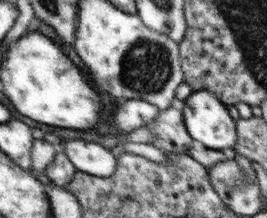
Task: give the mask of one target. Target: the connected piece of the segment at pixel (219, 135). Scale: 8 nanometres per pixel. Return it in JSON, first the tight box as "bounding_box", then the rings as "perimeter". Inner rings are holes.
{"bounding_box":[181,91,238,150],"perimeter":[[[192,91],[181,106],[188,134],[206,148],[224,150],[233,148],[238,140],[234,119],[228,106],[213,92]]]}

